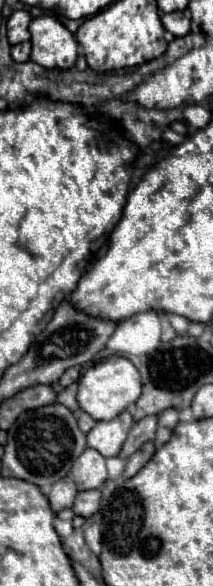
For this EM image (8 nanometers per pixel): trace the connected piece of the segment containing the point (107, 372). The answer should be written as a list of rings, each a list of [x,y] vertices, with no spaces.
[[[111,356],[107,360],[101,360],[93,364],[79,380],[79,394],[77,402],[79,406],[93,418],[93,420],[113,420],[123,410],[127,410],[129,404],[137,402],[141,394],[141,378],[139,370],[135,370],[133,362],[123,356]]]

